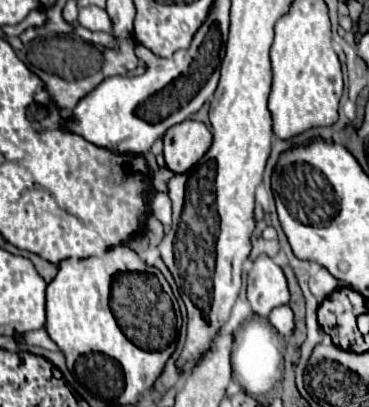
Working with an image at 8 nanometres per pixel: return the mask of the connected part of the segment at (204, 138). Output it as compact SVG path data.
M185 120L163 134L163 156L173 174L195 166L211 146L211 130L199 120Z

